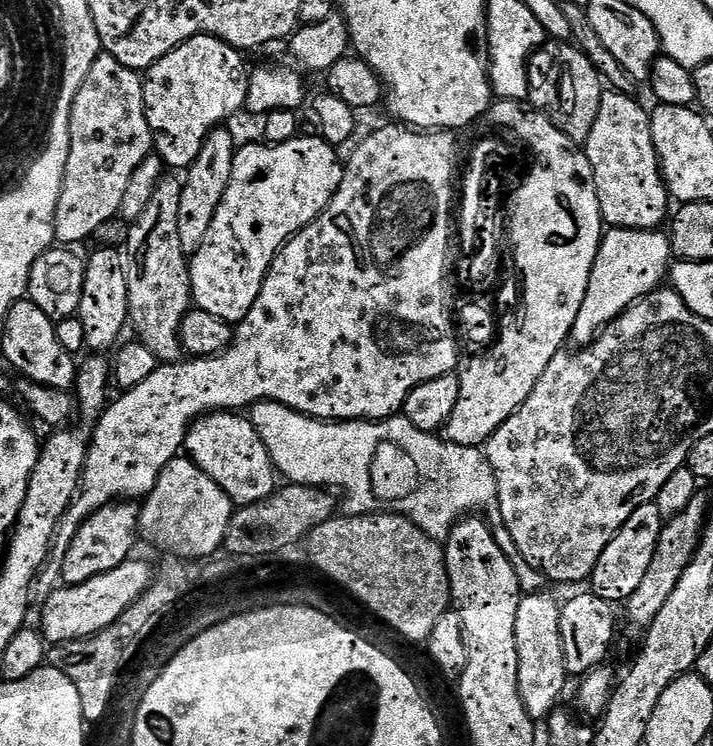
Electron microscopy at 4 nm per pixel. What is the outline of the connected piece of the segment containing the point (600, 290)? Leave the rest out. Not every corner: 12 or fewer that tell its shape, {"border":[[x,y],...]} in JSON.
{"border":[[609,227],[572,327],[591,344],[665,283],[671,239]]}

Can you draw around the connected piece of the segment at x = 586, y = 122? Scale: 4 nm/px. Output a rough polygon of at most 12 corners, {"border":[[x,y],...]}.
{"border":[[572,42],[528,62],[528,100],[578,146],[605,85]]}

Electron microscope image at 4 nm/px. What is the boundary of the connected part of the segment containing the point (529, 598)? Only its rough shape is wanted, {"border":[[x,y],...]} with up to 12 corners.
{"border":[[521,595],[514,638],[518,686],[547,721],[570,681],[561,601]]}

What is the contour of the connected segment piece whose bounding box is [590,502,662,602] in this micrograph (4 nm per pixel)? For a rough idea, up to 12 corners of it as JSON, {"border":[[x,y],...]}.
{"border":[[638,506],[590,577],[604,600],[627,602],[654,558],[662,517]]}

